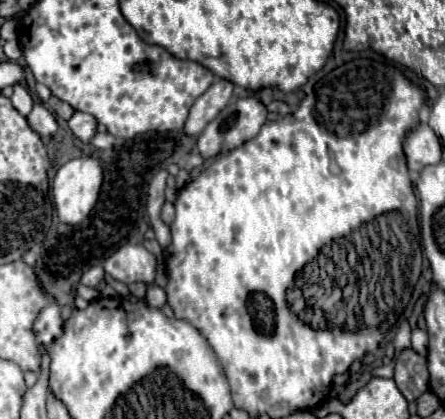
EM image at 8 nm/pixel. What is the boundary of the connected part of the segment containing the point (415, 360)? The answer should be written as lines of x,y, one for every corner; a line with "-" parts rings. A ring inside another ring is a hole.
403,350
395,360
393,380
409,402
417,400
423,392
429,390
429,372
425,358
413,350

